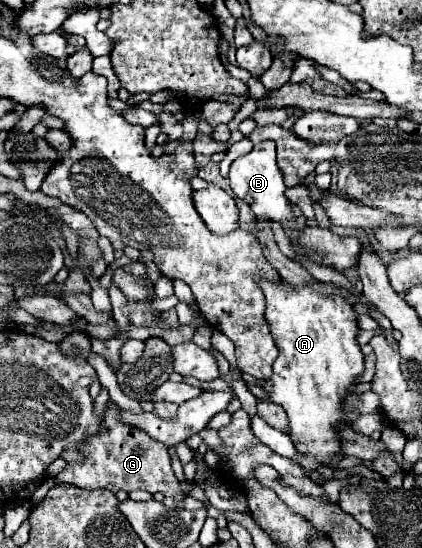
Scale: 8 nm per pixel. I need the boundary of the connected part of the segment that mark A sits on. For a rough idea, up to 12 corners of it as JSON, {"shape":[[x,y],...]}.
{"shape":[[255,282],[279,348],[265,392],[291,440],[339,458],[363,372],[357,314],[313,284]]}

